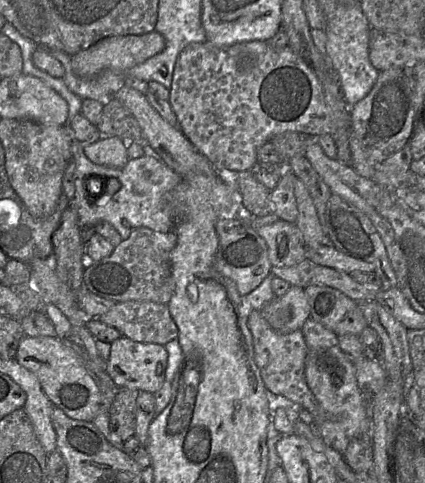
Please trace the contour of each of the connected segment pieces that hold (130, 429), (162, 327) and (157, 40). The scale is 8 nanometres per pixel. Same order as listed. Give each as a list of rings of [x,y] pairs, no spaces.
[[[120,388],[110,408],[110,429],[123,443],[135,435],[138,390]]]
[[[148,301],[118,302],[97,318],[116,328],[122,336],[140,343],[164,346],[178,338],[178,327],[165,304]]]
[[[156,30],[140,35],[109,36],[72,55],[71,66],[74,74],[80,78],[91,78],[105,70],[126,71],[162,52],[165,45],[165,38]]]

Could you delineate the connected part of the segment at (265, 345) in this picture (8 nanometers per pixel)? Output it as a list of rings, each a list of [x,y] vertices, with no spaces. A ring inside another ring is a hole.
[[[252,310],[249,313],[247,325],[253,337],[255,362],[266,389],[275,397],[284,397],[294,404],[302,406],[313,416],[315,425],[327,420],[329,414],[318,404],[305,378],[307,347],[302,330],[280,334],[270,327],[259,310]]]

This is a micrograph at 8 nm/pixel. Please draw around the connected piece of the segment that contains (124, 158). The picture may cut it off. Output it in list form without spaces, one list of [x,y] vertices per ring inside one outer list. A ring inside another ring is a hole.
[[[101,136],[94,143],[84,146],[87,158],[95,164],[122,168],[129,160],[127,142],[117,136]]]

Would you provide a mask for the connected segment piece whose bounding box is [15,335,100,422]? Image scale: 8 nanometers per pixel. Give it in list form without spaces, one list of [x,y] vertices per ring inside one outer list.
[[[24,336],[18,345],[16,360],[34,373],[43,392],[55,407],[75,420],[92,422],[100,408],[100,391],[75,351],[65,345],[59,337]]]

